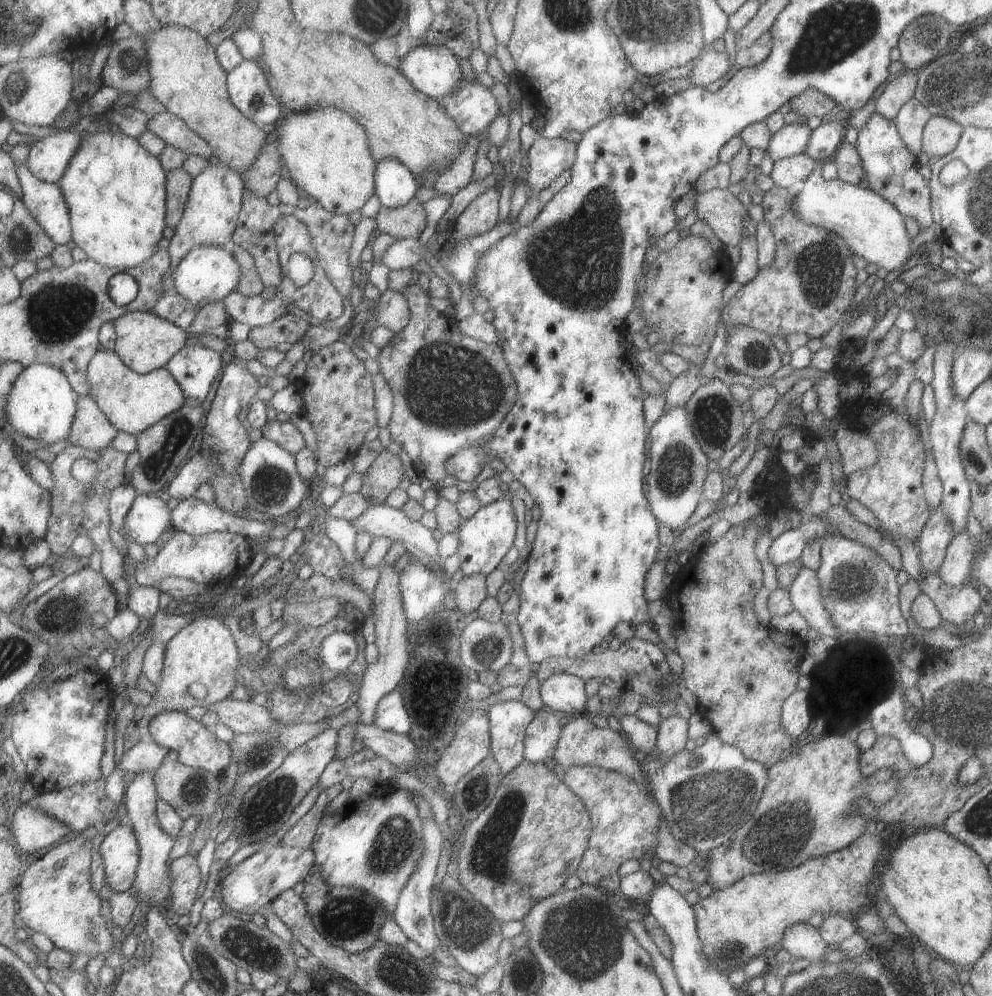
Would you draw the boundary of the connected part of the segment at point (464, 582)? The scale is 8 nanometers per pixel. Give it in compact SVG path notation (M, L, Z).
M483 574L465 575L453 590L457 608L465 615L478 611L488 598L488 577Z

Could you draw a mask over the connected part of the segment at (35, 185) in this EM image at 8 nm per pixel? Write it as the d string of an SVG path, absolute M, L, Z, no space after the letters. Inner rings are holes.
M29 162L19 164L17 174L23 186L22 198L36 216L37 222L56 244L69 245L74 241L72 215L59 184L43 182L37 178Z

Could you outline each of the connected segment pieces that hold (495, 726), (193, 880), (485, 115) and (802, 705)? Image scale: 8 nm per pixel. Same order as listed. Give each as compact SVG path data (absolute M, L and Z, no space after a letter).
M499 700L487 710L490 717L493 750L491 757L496 760L503 774L509 774L524 760L524 740L527 737L528 726L535 717L535 712L520 701Z
M188 852L183 857L175 859L170 867L173 878L171 913L176 917L189 914L197 900L203 880L197 858Z
M465 80L461 82L461 86L457 86L457 90L453 94L447 94L439 102L456 119L457 125L461 128L463 134L474 135L489 126L496 119L499 111L491 89L491 87L483 86L477 81Z
M796 689L785 698L780 712L780 724L797 743L797 737L811 722L811 690Z

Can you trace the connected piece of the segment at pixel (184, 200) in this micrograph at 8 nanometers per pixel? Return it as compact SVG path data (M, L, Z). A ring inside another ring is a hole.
M185 168L168 172L168 224L175 230L184 218L193 184L194 177Z

